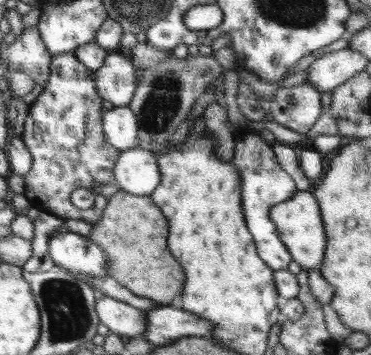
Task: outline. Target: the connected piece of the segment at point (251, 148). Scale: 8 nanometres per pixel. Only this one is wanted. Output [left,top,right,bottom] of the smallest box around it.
[232,133,297,271]

